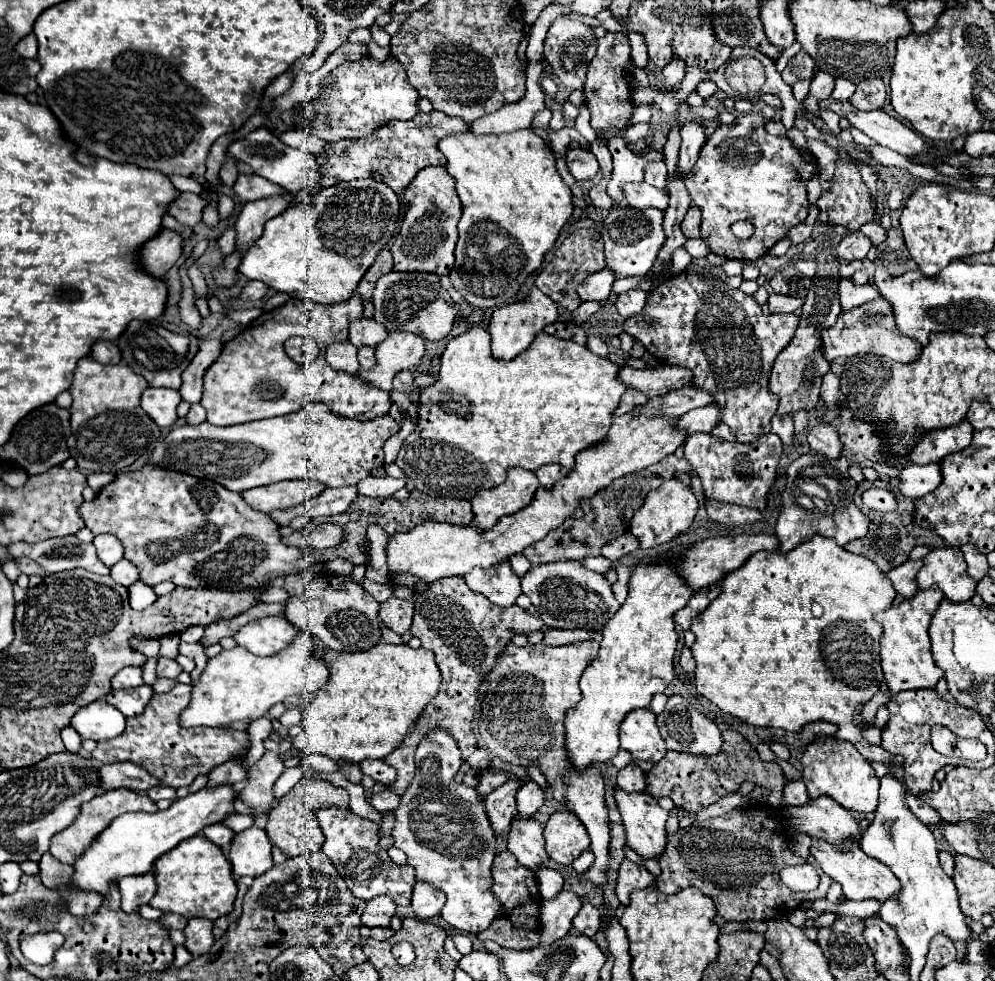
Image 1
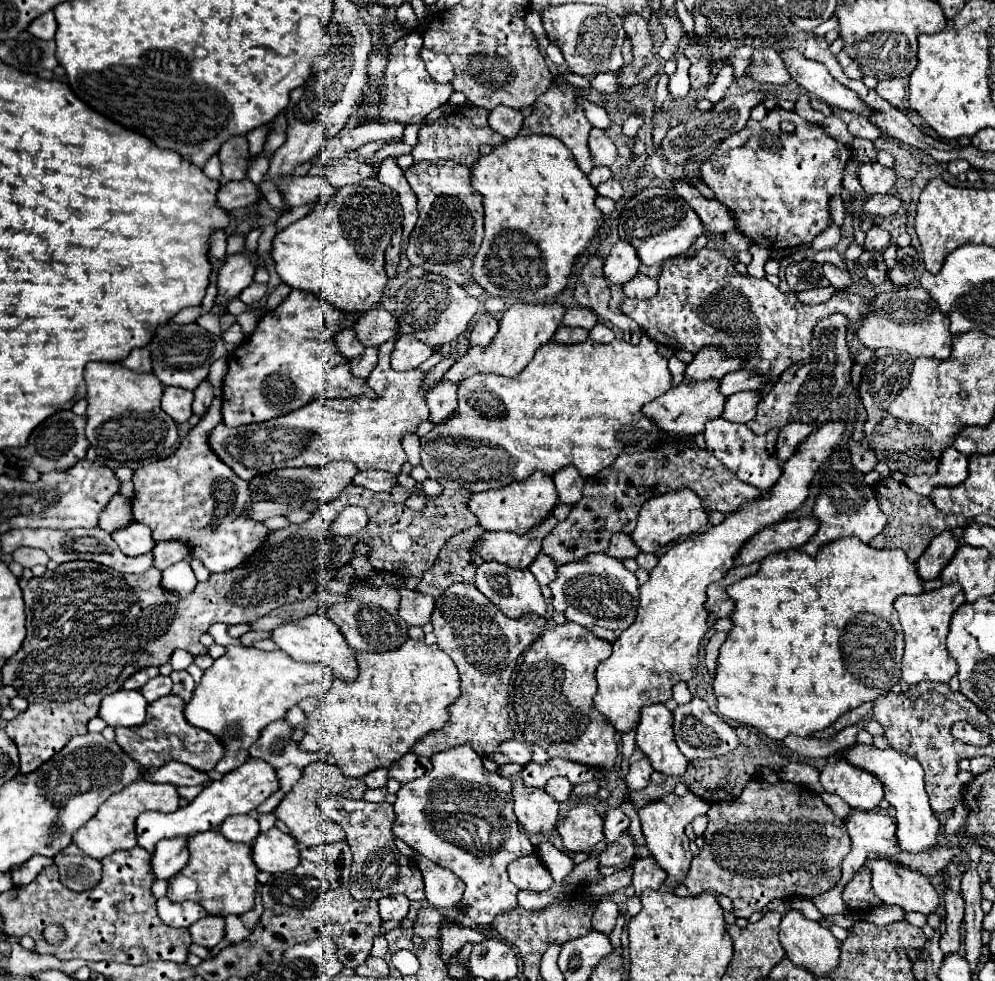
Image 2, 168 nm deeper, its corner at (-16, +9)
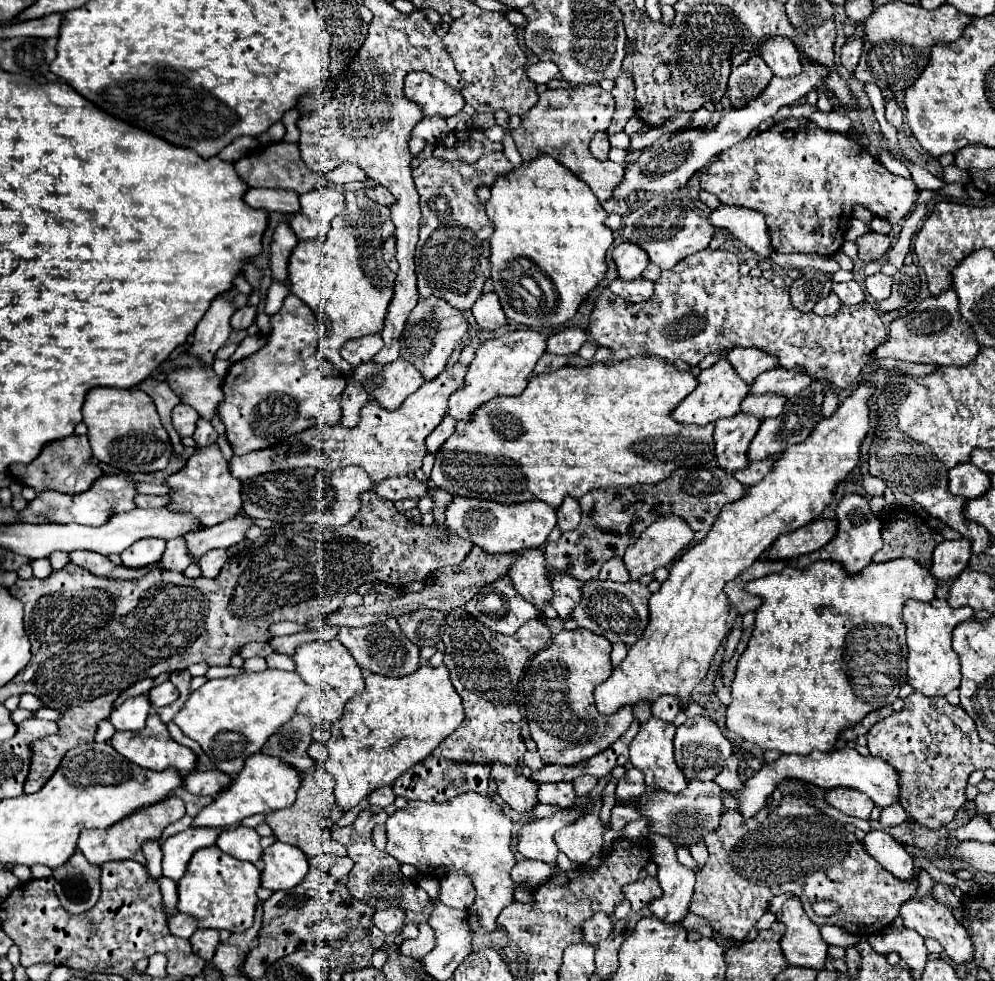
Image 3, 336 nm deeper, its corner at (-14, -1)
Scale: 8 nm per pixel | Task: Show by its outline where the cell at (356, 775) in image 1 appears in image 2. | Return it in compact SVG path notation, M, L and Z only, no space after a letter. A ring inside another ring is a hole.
M378 768L376 772L368 772L368 776L362 778L364 784L368 788L380 788L380 786L386 786L386 780L388 780L388 770L386 768Z

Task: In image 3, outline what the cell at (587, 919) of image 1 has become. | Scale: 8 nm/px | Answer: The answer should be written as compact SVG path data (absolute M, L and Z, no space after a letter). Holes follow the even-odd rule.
M598 912L592 918L582 922L582 934L584 934L586 944L596 946L598 942L606 940L610 936L610 932L612 932L612 920L608 914Z

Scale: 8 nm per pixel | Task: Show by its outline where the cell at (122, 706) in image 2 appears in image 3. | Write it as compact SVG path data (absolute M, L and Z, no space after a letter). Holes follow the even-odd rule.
M134 696L128 698L122 706L114 708L110 714L112 724L116 730L142 730L146 726L146 718L152 710L148 696Z

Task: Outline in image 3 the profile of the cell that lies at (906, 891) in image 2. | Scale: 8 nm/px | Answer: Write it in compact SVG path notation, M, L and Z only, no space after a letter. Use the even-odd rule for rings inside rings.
M924 896L920 900L912 898L912 900L908 900L908 902L902 904L900 916L902 916L906 928L916 930L922 938L934 938L934 940L938 940L954 964L970 964L970 960L974 958L972 936L962 926L962 922L956 920L956 916L952 914L952 910L948 906L944 906L940 902L934 902L930 896Z

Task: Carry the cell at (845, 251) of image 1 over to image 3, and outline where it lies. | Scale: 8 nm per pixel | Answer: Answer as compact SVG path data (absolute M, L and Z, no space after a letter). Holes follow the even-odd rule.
M866 232L864 236L858 238L856 244L858 244L858 258L862 262L872 262L872 260L882 262L892 244L892 238L876 232Z

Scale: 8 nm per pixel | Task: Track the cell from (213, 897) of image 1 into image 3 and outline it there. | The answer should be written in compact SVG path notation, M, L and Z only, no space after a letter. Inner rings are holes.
M218 846L198 850L186 868L186 874L178 880L178 911L190 914L196 918L198 928L214 928L214 930L228 930L228 932L244 932L252 926L254 910L256 910L256 890L260 888L260 870L244 860L236 860L226 852L218 850Z

